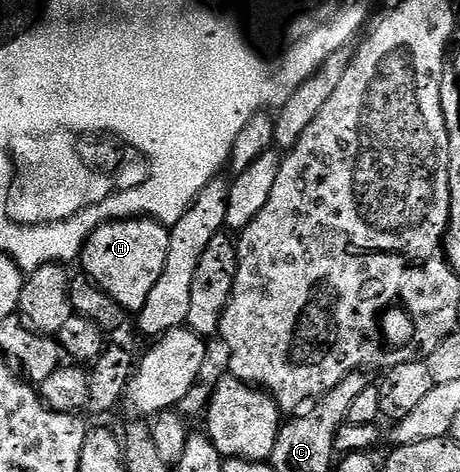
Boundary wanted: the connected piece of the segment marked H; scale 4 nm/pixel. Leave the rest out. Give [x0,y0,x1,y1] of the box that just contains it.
[79,218,170,312]

